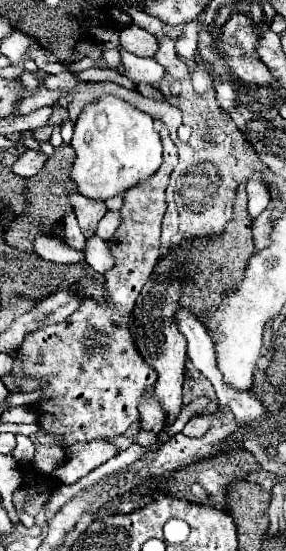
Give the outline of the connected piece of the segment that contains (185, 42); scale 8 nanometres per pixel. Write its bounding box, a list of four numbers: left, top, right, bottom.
[177,23,201,59]

